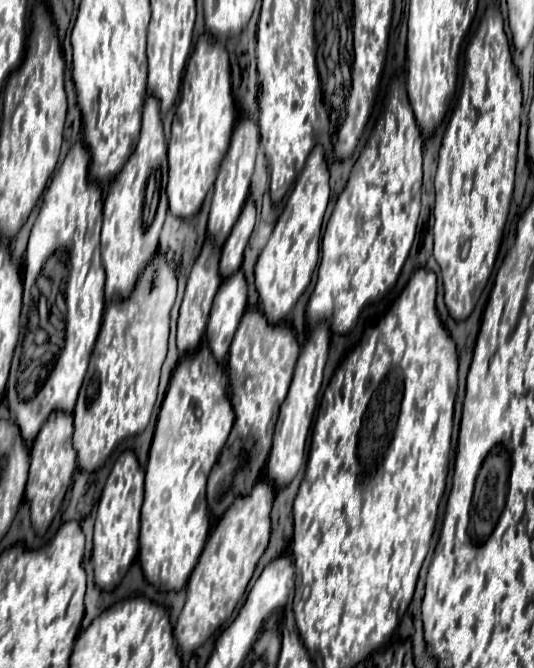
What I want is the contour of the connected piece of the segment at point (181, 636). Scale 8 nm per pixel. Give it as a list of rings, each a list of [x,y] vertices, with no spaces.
[[[261,480],[253,486],[249,496],[239,496],[217,526],[213,526],[205,550],[189,578],[187,602],[175,626],[175,640],[183,652],[193,652],[203,646],[233,616],[255,572],[255,564],[263,556],[269,542],[269,512],[273,506],[273,496],[275,488],[267,480]]]

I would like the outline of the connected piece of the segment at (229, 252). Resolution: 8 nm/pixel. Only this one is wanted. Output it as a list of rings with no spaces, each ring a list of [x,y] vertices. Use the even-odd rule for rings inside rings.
[[[247,200],[229,240],[223,246],[221,252],[221,264],[219,264],[219,272],[223,278],[229,278],[231,274],[235,274],[241,268],[243,262],[243,250],[247,246],[247,240],[251,236],[251,230],[255,226],[255,204],[251,200]]]

